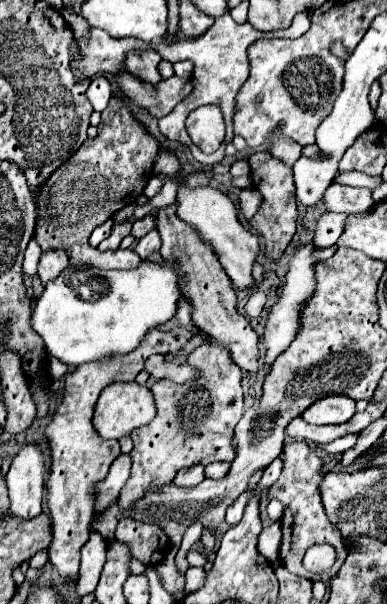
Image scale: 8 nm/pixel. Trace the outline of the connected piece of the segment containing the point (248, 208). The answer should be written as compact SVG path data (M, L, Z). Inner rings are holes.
M245 188L245 190L241 190L239 204L241 204L243 216L245 216L247 220L253 218L253 214L255 214L255 212L259 210L259 206L261 206L261 196L259 196L257 188Z

